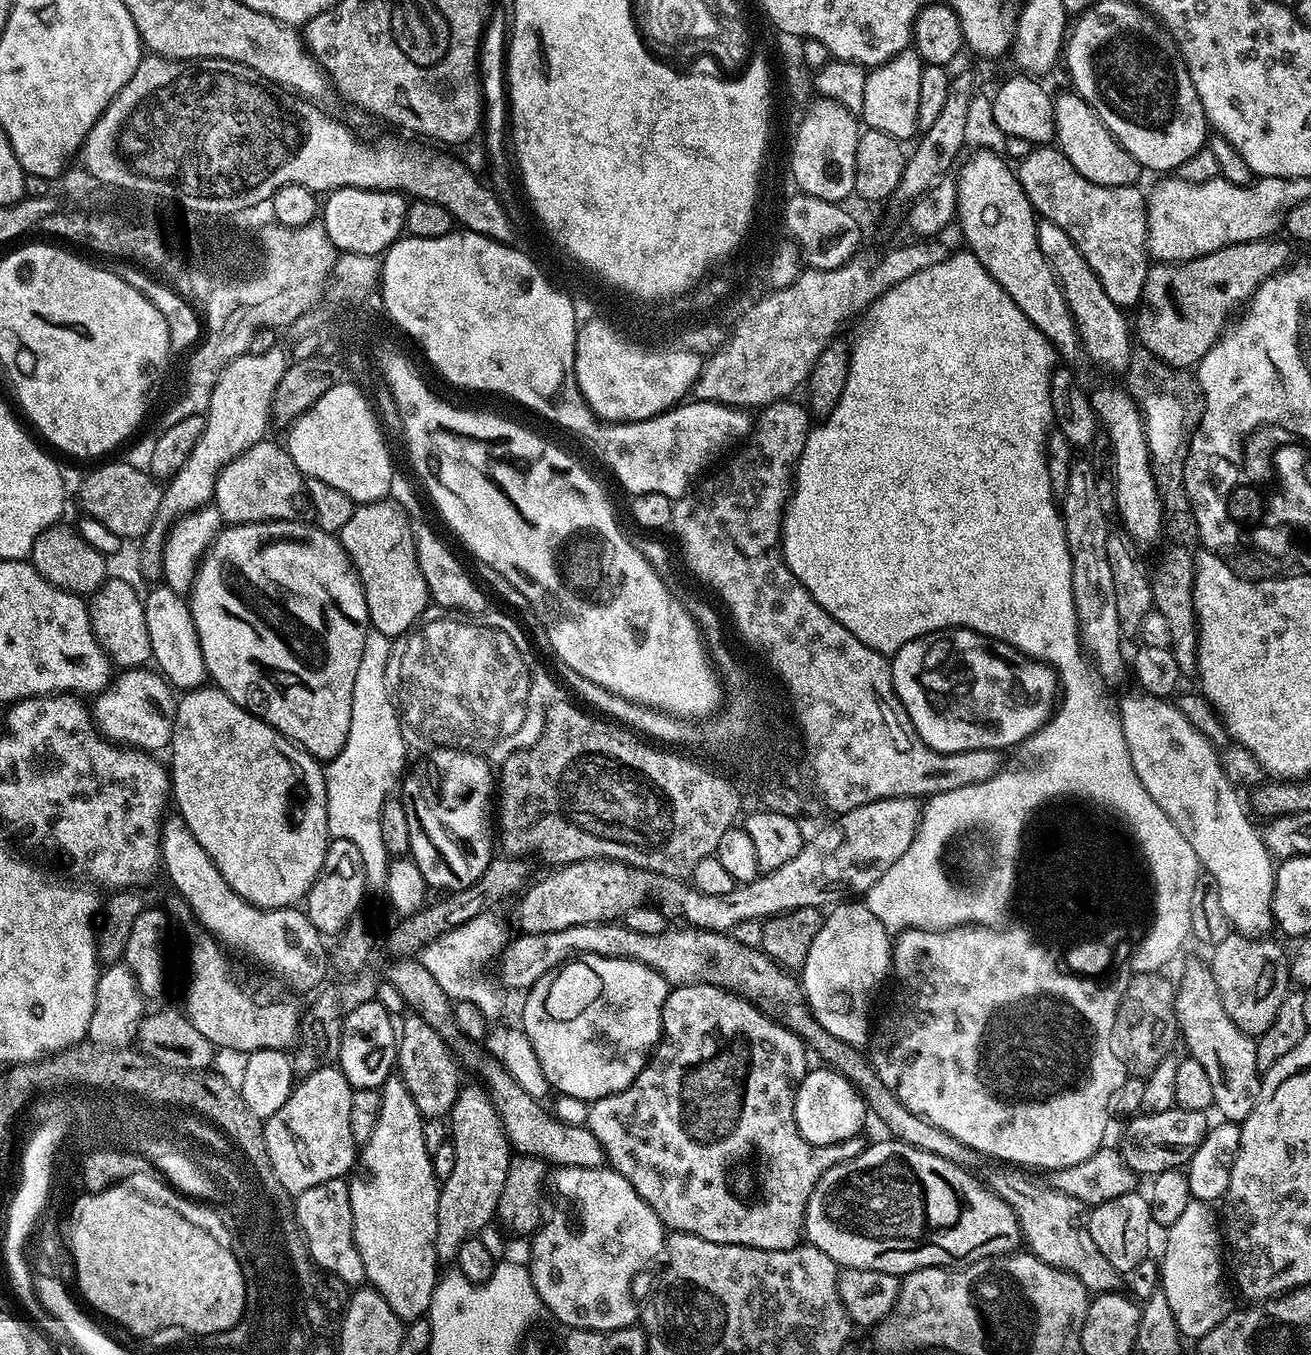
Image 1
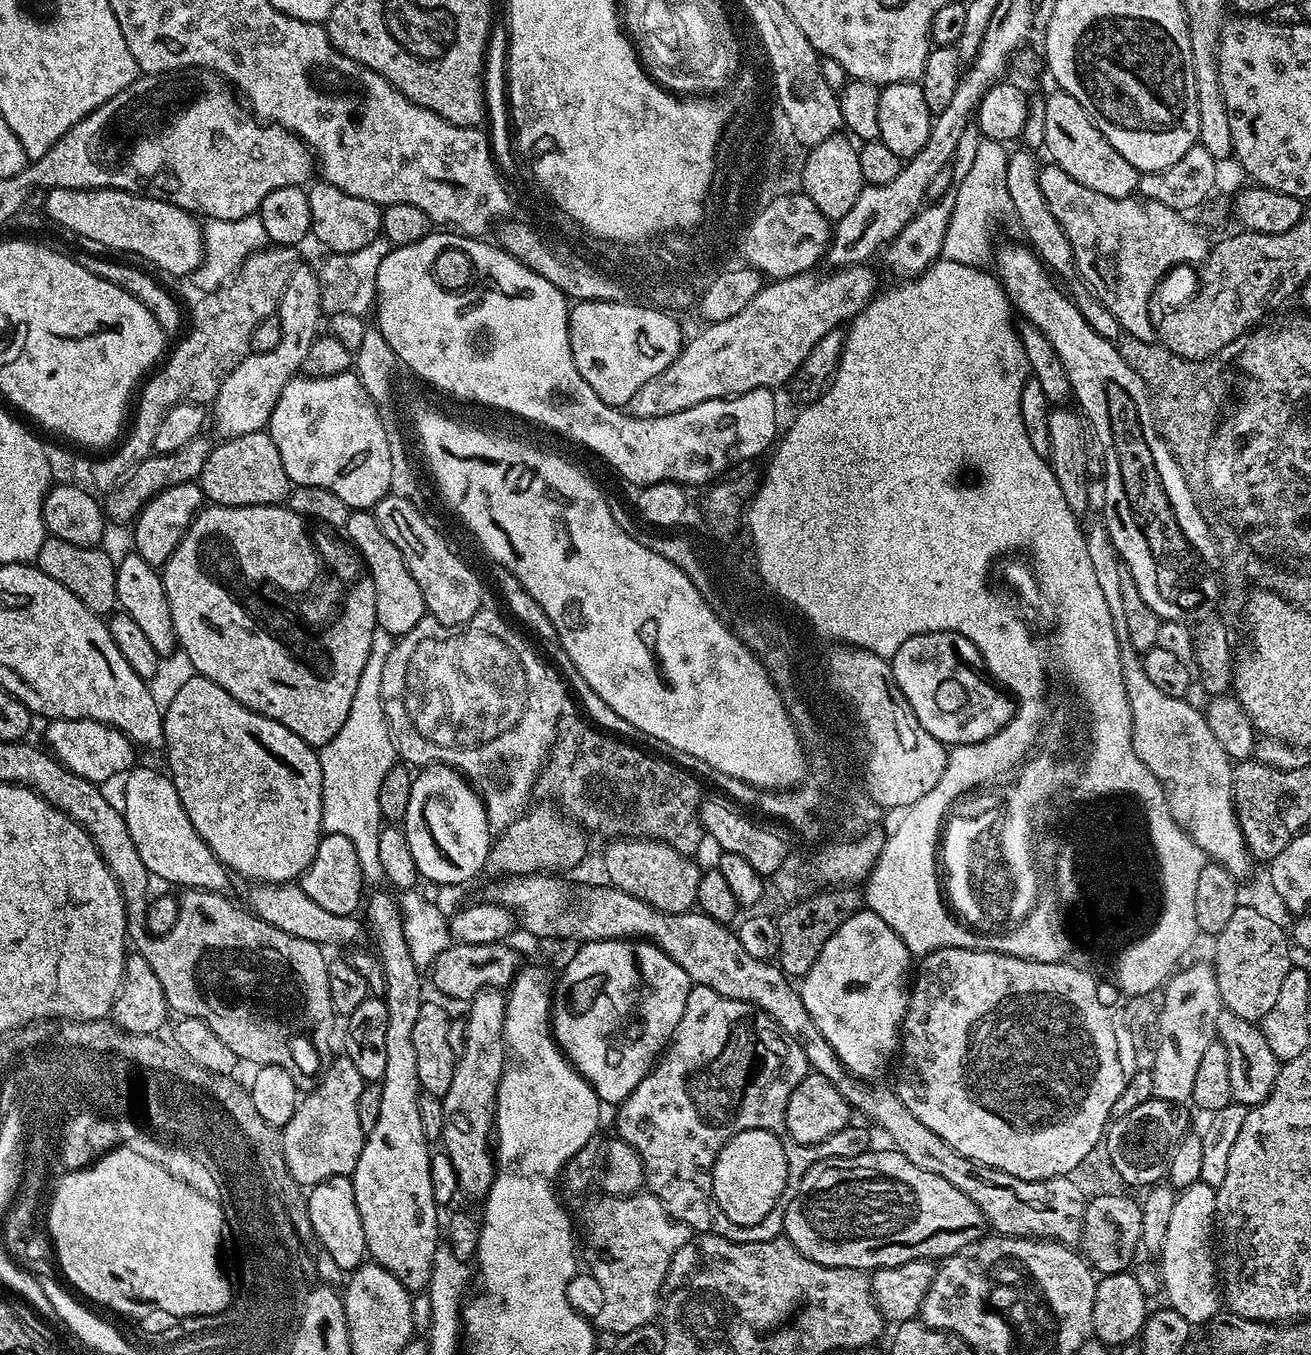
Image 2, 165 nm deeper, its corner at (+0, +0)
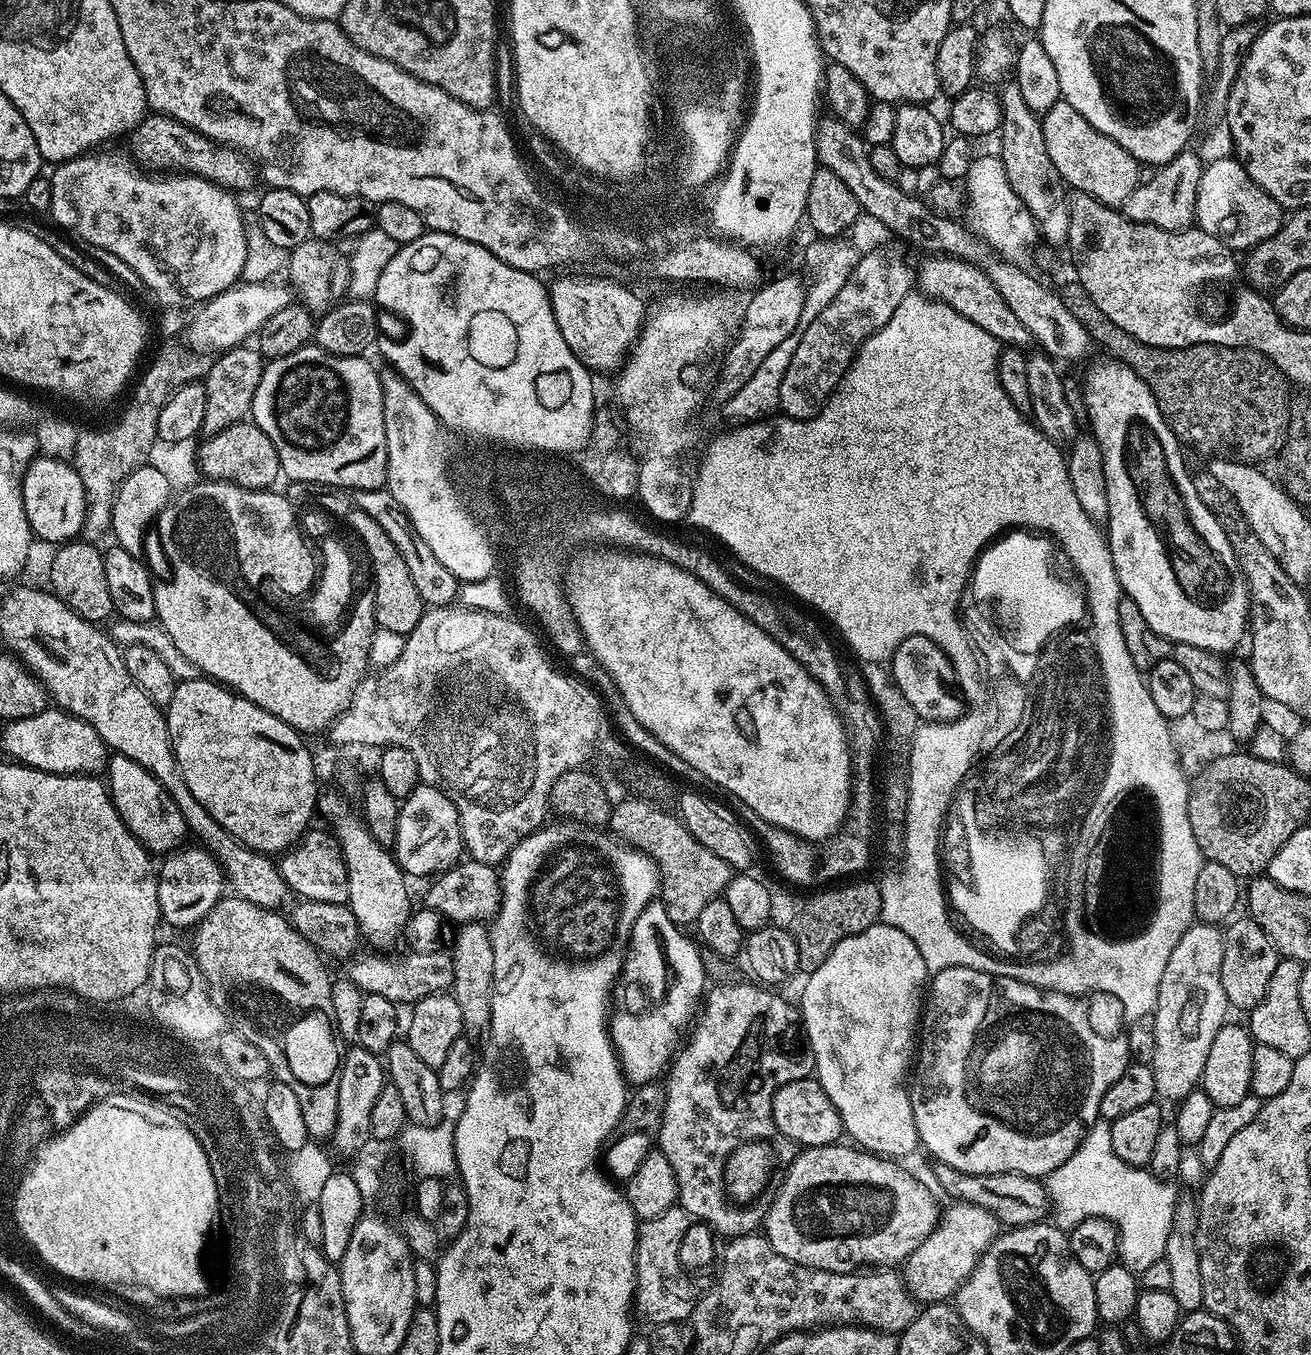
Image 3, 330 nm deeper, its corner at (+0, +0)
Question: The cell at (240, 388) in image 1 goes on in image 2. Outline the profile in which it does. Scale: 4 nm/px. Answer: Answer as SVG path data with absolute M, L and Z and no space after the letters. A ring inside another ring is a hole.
M304 262L297 263L286 282L286 290L282 290L278 309L281 341L278 346L269 353L253 352L238 362L238 366L231 368L210 405L210 424L216 427L220 440L233 440L242 434L254 434L267 429L282 390L303 369L306 354L310 354L310 346L314 346L316 337L321 335L320 316L323 312L319 271L315 267L307 268Z

